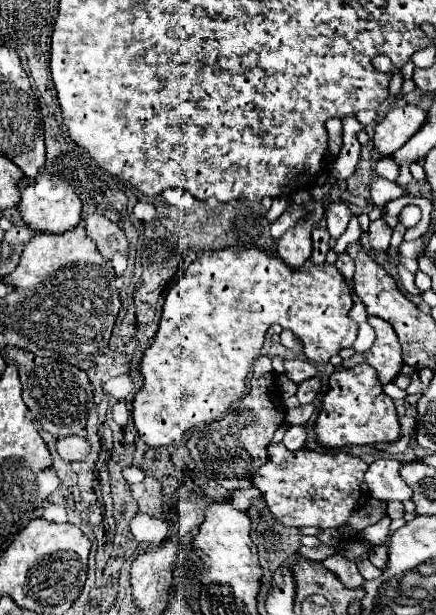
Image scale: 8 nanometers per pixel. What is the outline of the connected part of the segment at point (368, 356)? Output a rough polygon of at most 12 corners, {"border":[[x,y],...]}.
{"border":[[379,317],[367,323],[377,333],[373,347],[343,361],[369,363],[387,385],[403,367],[393,327]]}

